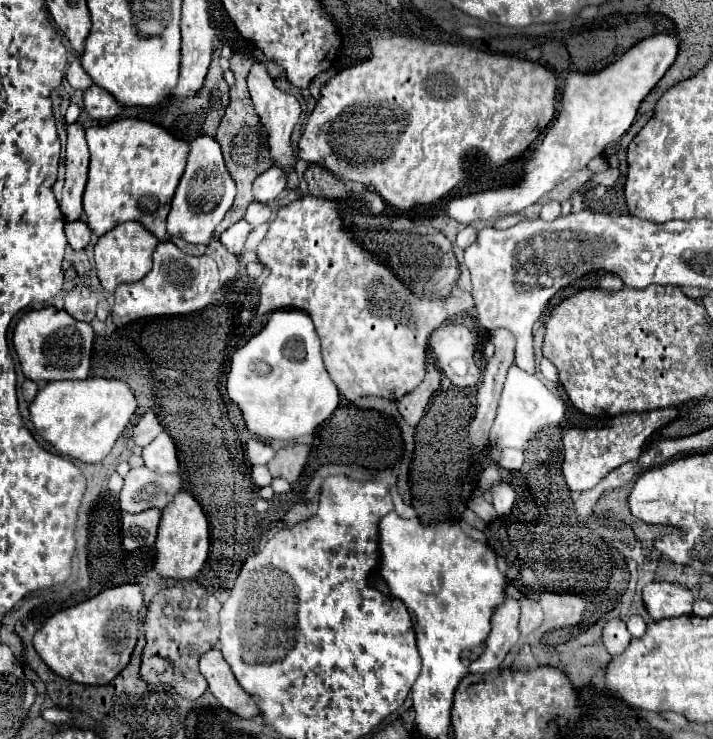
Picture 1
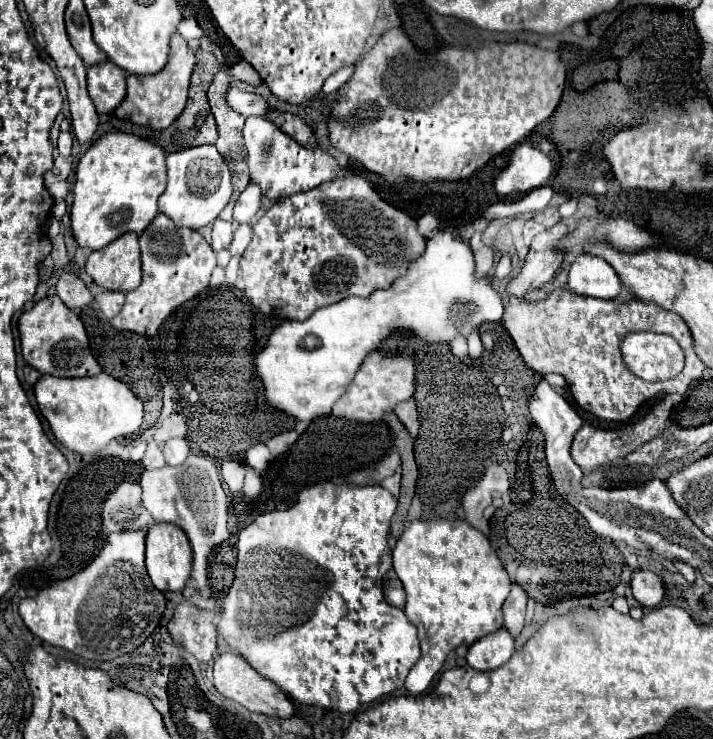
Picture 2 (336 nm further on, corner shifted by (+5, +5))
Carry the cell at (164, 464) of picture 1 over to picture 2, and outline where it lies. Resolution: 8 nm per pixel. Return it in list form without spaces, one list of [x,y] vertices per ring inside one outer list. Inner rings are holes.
[[[169,439],[163,445],[163,455],[165,455],[167,465],[181,465],[189,453],[191,453],[191,449],[185,439]]]

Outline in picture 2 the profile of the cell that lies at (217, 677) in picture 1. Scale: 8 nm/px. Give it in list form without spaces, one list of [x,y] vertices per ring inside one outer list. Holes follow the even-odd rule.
[[[227,651],[227,653],[221,653],[217,659],[215,659],[215,665],[213,665],[213,677],[215,677],[215,689],[235,701],[235,703],[241,703],[245,709],[249,711],[255,711],[255,713],[263,713],[263,715],[269,715],[269,717],[277,717],[277,719],[289,719],[293,715],[293,703],[289,699],[285,699],[285,695],[273,685],[269,683],[267,679],[263,679],[245,659],[241,659],[239,653],[235,651]]]

